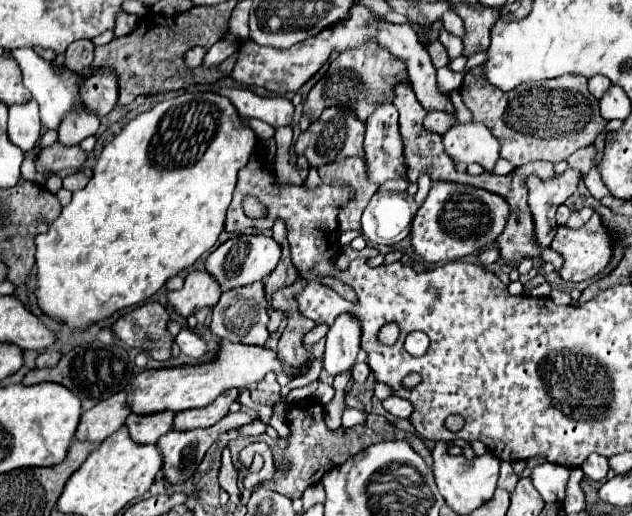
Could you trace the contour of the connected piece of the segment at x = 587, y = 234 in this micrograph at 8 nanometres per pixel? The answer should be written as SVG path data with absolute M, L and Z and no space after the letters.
M593 215L581 229L567 229L559 227L555 233L555 239L551 243L551 249L561 253L563 257L563 267L559 269L559 275L565 281L587 281L593 279L597 273L605 269L605 265L611 259L611 233L603 227L599 221L599 215Z

